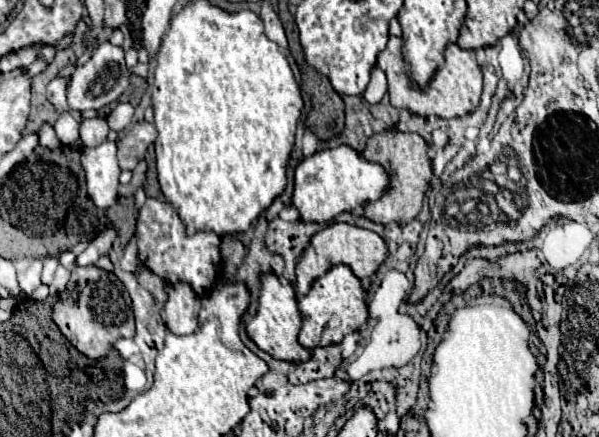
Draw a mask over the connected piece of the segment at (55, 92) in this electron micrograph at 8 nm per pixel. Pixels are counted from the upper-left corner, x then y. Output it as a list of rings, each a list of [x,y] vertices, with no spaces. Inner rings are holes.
[[[63,77],[53,79],[47,85],[47,99],[55,105],[55,109],[65,111],[67,109],[67,101],[65,101],[65,89],[67,89],[67,81]]]

